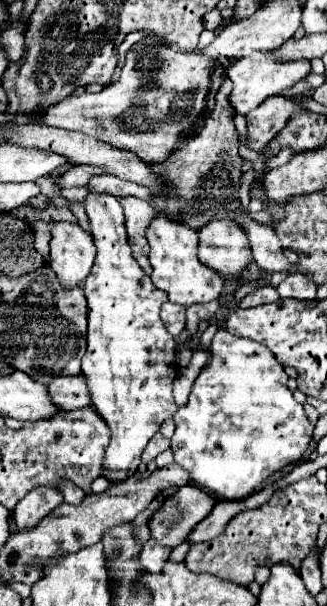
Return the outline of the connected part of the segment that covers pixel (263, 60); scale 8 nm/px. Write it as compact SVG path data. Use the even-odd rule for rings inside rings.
M255 51L243 59L237 59L233 65L229 65L227 75L233 79L233 91L231 91L231 105L235 113L247 115L251 109L259 107L267 97L283 93L283 89L291 87L299 79L307 77L311 71L311 59L293 59L293 61L281 61L273 57L273 51Z

